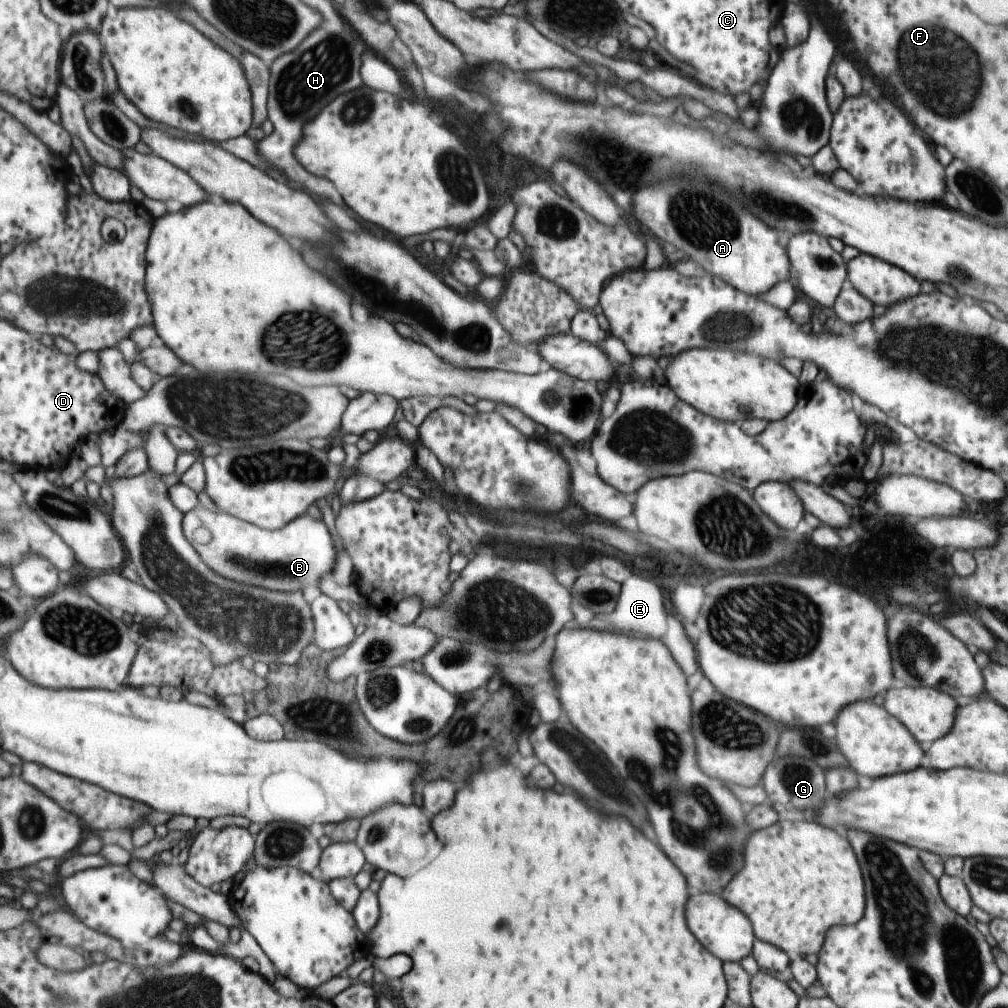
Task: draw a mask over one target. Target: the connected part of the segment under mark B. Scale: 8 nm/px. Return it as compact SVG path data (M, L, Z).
M199 505L189 512L185 512L182 520L183 530L187 540L196 547L204 557L205 564L213 568L217 574L225 576L227 580L237 580L241 584L249 586L261 586L267 590L277 590L277 592L303 592L307 588L319 586L325 574L333 574L337 562L339 562L339 546L335 544L333 534L329 532L329 526L323 518L313 518L313 516L301 516L293 522L289 522L281 530L267 530L253 523L234 517L228 512L217 508L211 510L204 505Z

